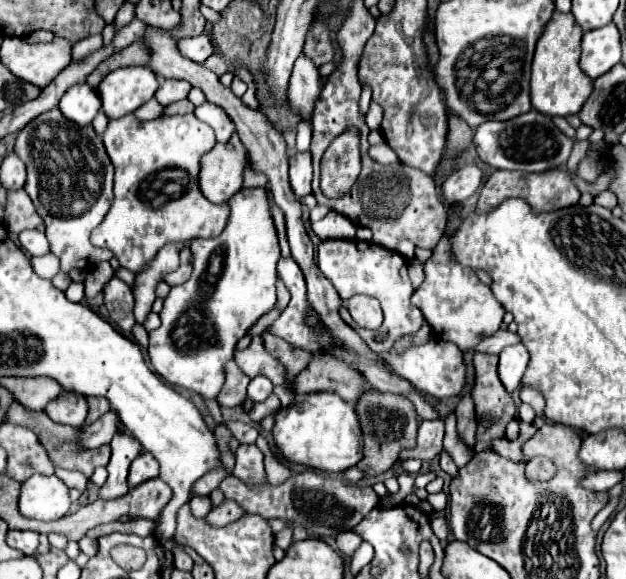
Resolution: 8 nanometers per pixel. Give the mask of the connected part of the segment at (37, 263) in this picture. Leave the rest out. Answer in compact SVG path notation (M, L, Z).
M45 254L45 256L39 256L39 258L31 258L31 264L33 264L35 272L41 278L49 278L51 280L59 272L59 260L53 254Z

